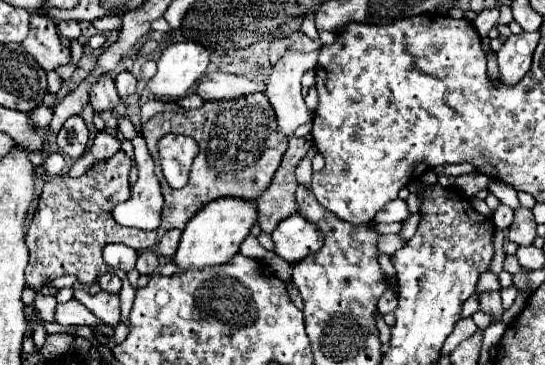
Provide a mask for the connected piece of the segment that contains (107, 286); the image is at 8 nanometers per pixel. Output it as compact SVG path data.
M111 272L103 274L103 276L101 276L97 282L99 282L99 286L101 286L101 290L103 290L103 292L117 294L117 292L121 290L121 280L119 280L115 274L111 274Z

